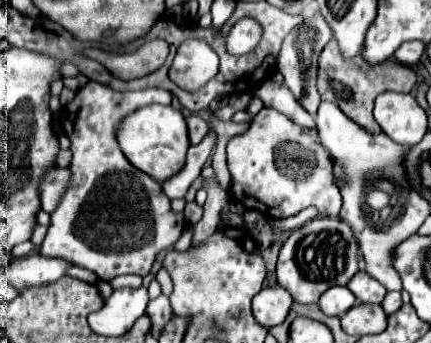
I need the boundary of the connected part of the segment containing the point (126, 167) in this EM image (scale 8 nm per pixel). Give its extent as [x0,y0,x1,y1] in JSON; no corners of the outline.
[40,81,186,281]

